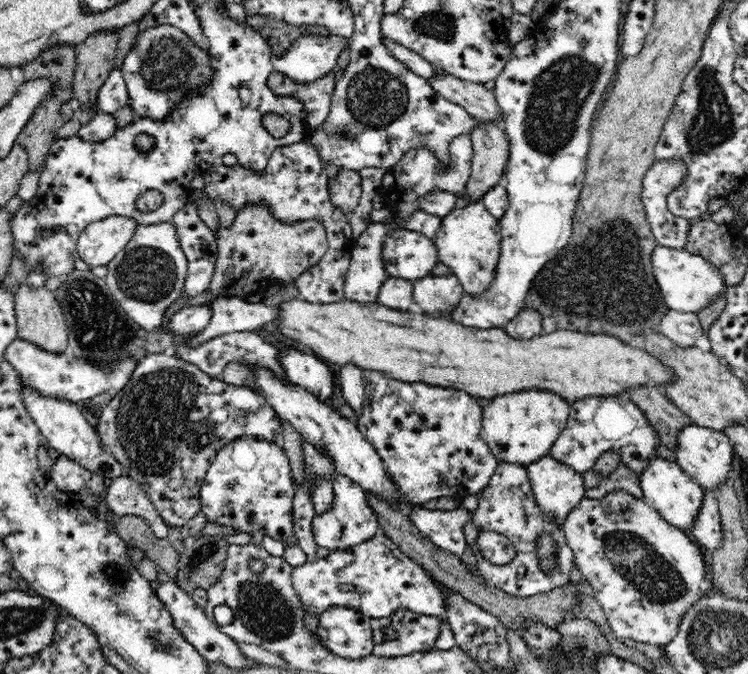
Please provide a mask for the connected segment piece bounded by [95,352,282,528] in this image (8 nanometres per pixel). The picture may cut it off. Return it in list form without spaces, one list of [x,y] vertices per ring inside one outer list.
[[[169,353],[146,354],[129,381],[102,407],[95,427],[104,448],[123,466],[124,474],[140,482],[169,528],[181,528],[201,511],[199,492],[208,467],[225,444],[241,435],[279,441],[282,420],[264,394],[234,386]]]

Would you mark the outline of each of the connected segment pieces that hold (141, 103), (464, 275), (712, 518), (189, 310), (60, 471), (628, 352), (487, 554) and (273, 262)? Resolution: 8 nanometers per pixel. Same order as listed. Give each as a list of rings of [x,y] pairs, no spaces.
[[[164,24],[139,33],[138,44],[134,46],[134,52],[126,54],[121,68],[128,90],[128,106],[133,109],[135,118],[151,118],[160,121],[167,119],[180,99],[196,88],[209,86],[213,73],[211,62],[207,51],[197,48],[194,41],[175,26]]]
[[[481,200],[461,202],[441,218],[440,228],[433,238],[439,260],[452,269],[468,295],[480,295],[492,283],[501,249],[500,229],[499,219],[488,212]]]
[[[704,492],[703,506],[691,531],[699,544],[710,550],[719,549],[723,545],[723,519],[720,518],[717,497],[714,492]]]
[[[207,304],[196,306],[187,305],[171,317],[170,323],[164,330],[175,336],[185,336],[187,333],[204,331],[211,322],[212,308]]]
[[[60,454],[48,474],[48,479],[60,490],[77,494],[80,488],[87,486],[92,476],[83,466]]]
[[[298,298],[295,300],[290,300],[289,302],[284,302],[276,308],[277,310],[281,311],[279,318],[277,319],[280,322],[278,330],[280,330],[285,337],[290,338],[290,340],[296,340],[296,342],[299,342],[300,344],[312,349],[312,351],[314,351],[313,355],[316,355],[324,362],[329,364],[337,364],[340,365],[340,367],[346,366],[346,364],[354,364],[362,370],[378,370],[380,372],[387,373],[392,378],[402,382],[422,382],[432,386],[444,386],[461,390],[462,392],[471,394],[474,397],[493,399],[500,395],[522,393],[524,390],[536,389],[547,390],[549,393],[557,394],[571,404],[573,401],[577,401],[578,399],[586,398],[588,396],[616,396],[622,393],[634,392],[635,389],[643,388],[646,385],[657,387],[660,385],[670,384],[671,381],[675,380],[675,372],[672,371],[670,367],[665,366],[662,362],[660,362],[659,359],[656,359],[654,355],[650,355],[647,351],[639,350],[638,348],[632,348],[632,346],[625,343],[623,339],[619,339],[618,337],[611,335],[606,336],[606,334],[585,334],[583,331],[556,330],[556,332],[552,332],[552,334],[543,334],[532,337],[528,340],[524,340],[512,338],[512,336],[508,335],[507,332],[502,328],[471,328],[451,322],[444,317],[430,317],[424,314],[417,315],[408,311],[390,309],[380,304],[358,303],[356,301],[348,301],[347,299],[340,303],[320,305],[317,303],[308,303]]]
[[[480,530],[477,538],[477,554],[495,566],[510,564],[516,556],[512,541],[493,530]]]
[[[246,204],[242,210],[238,210],[234,222],[224,228],[212,221],[214,238],[218,245],[218,256],[214,266],[214,274],[209,287],[215,297],[218,298],[240,298],[248,300],[247,297],[262,292],[271,286],[296,282],[296,278],[305,270],[317,265],[318,261],[325,256],[327,250],[327,232],[317,220],[302,220],[296,224],[284,224],[276,220],[269,211],[267,204]]]

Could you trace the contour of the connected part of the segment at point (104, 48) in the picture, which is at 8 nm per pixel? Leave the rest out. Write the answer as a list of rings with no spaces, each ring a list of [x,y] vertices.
[[[95,34],[81,42],[75,58],[73,99],[82,108],[97,106],[97,96],[110,71],[118,48],[117,34]]]

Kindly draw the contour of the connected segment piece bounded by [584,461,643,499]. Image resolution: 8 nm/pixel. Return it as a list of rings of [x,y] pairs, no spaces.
[[[620,461],[617,468],[596,486],[584,492],[584,497],[590,499],[600,499],[612,490],[625,490],[636,498],[643,498],[640,479],[634,470],[630,470],[624,462]]]

